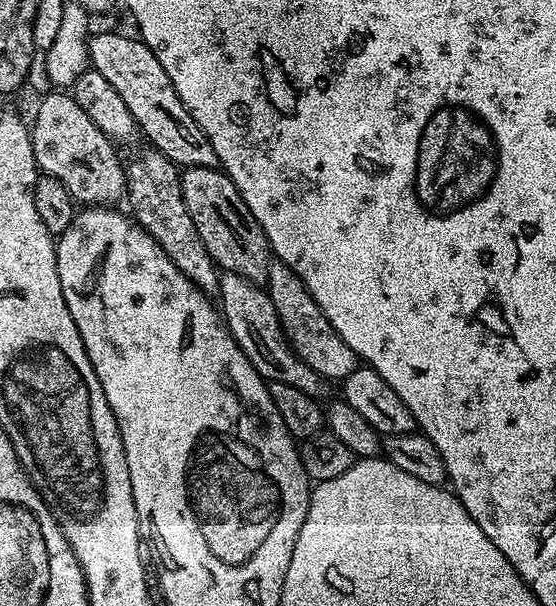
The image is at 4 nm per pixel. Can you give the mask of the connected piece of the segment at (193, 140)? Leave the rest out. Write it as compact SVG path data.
M109 30L103 31L102 34L94 33L89 39L90 67L97 70L99 76L103 76L103 80L107 80L107 84L111 84L111 88L115 88L115 92L119 92L119 96L123 96L123 104L127 104L127 112L131 112L138 131L143 138L145 134L146 140L149 141L146 143L151 144L152 149L167 156L179 168L216 167L218 161L215 156L215 148L211 148L211 140L207 140L207 136L199 128L199 124L195 124L195 120L189 115L187 108L183 108L183 100L179 100L167 72L163 72L163 68L159 64L155 52L151 52L151 48L147 48L147 44L142 42L140 37L132 37L128 38L125 34L112 34Z

